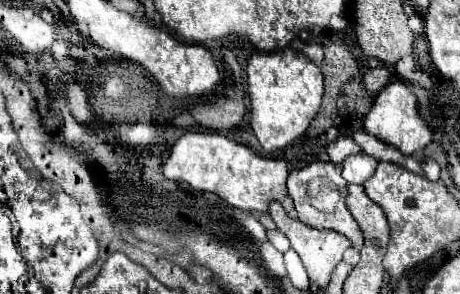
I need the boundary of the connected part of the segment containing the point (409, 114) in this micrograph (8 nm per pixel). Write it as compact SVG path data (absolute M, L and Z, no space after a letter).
M399 80L387 84L375 98L369 114L365 116L363 128L367 134L373 134L377 140L395 146L401 154L413 156L421 152L431 142L431 130L427 128L425 120L417 112L417 98L411 88Z

